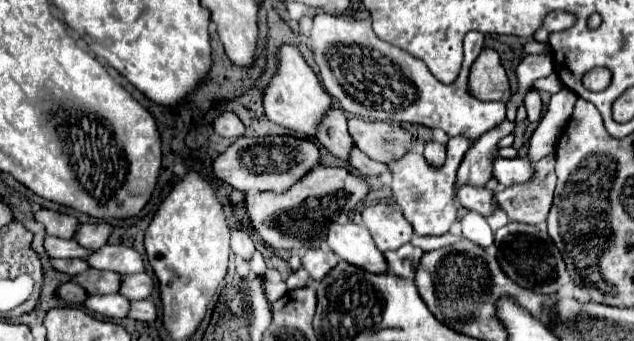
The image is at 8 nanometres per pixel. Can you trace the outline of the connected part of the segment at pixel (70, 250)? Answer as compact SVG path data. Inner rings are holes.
M45 237L45 253L49 257L61 257L61 259L67 259L67 257L85 257L85 251L81 245L77 245L75 239L59 239L59 237Z

